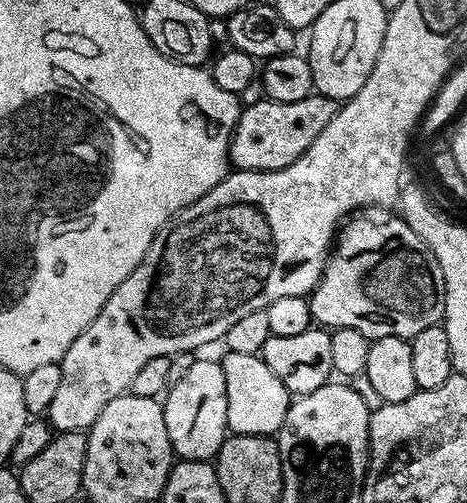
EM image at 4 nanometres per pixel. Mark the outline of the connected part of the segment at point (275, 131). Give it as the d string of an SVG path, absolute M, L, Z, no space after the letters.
M315 92L305 100L278 102L265 96L257 104L243 106L231 133L230 165L235 170L280 170L293 164L317 140L332 110L332 103Z

